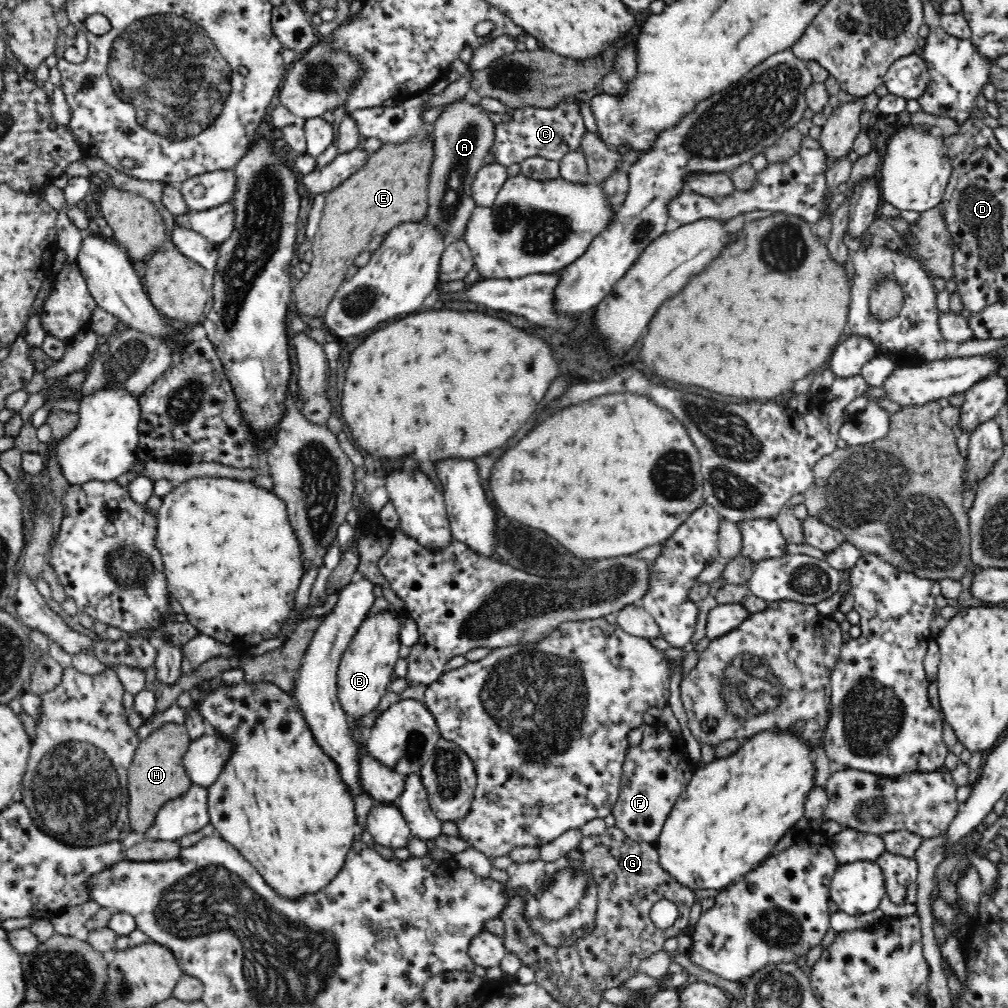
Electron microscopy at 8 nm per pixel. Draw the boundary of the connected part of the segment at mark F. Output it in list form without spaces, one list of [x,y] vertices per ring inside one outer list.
[[[656,722],[654,725],[642,726],[643,738],[640,744],[628,749],[621,776],[618,803],[614,806],[612,814],[615,816],[615,825],[624,831],[628,838],[636,842],[655,843],[660,836],[663,824],[670,811],[676,805],[678,798],[689,785],[694,774],[694,763],[684,756],[684,743],[682,738],[673,738],[666,727]]]

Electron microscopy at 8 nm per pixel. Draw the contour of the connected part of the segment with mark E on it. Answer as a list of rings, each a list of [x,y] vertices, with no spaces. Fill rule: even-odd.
[[[432,133],[414,136],[406,142],[383,143],[378,150],[370,153],[368,160],[365,160],[362,168],[358,168],[356,174],[352,174],[346,182],[342,182],[326,196],[326,204],[323,205],[321,221],[311,248],[314,255],[310,270],[302,279],[294,282],[293,309],[298,314],[311,318],[325,316],[328,303],[334,298],[338,286],[344,281],[346,270],[352,266],[358,254],[367,251],[368,242],[376,234],[386,234],[390,228],[402,222],[418,222],[426,219],[430,186],[428,178],[430,178],[429,172],[434,156],[433,146]]]

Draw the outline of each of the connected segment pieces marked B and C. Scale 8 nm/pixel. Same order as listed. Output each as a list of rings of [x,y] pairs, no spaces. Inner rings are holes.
[[[387,608],[367,616],[344,651],[337,671],[338,699],[346,714],[354,716],[354,719],[361,719],[364,714],[377,708],[382,696],[387,693],[386,686],[392,682],[396,661],[400,659],[401,615],[394,609]]]
[[[577,100],[560,101],[552,108],[520,107],[514,110],[510,120],[495,124],[495,141],[489,152],[496,163],[506,167],[535,156],[559,161],[567,152],[580,150],[586,131]]]

